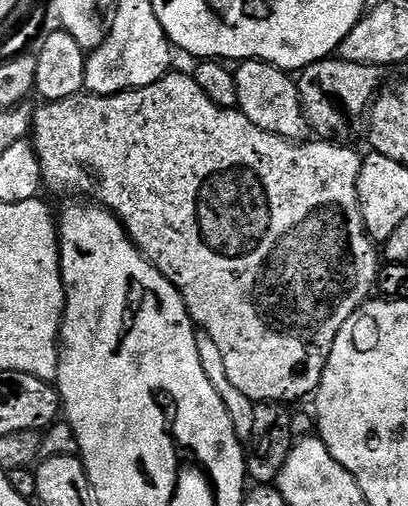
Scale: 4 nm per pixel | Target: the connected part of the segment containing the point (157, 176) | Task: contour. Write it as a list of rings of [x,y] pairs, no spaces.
[[[171,71],[143,89],[132,89],[111,97],[79,95],[63,101],[52,101],[41,106],[34,114],[32,130],[33,149],[38,154],[45,188],[54,193],[71,193],[74,199],[89,199],[103,209],[109,209],[126,228],[128,236],[148,260],[158,268],[160,275],[180,291],[195,326],[208,335],[224,355],[224,368],[232,379],[236,391],[244,391],[248,399],[291,403],[297,397],[306,397],[315,392],[322,378],[332,343],[344,323],[375,292],[378,283],[379,246],[370,240],[370,232],[360,211],[358,180],[363,154],[354,149],[345,149],[345,144],[314,139],[311,145],[287,141],[252,123],[238,109],[222,109],[194,82],[189,72]]]

